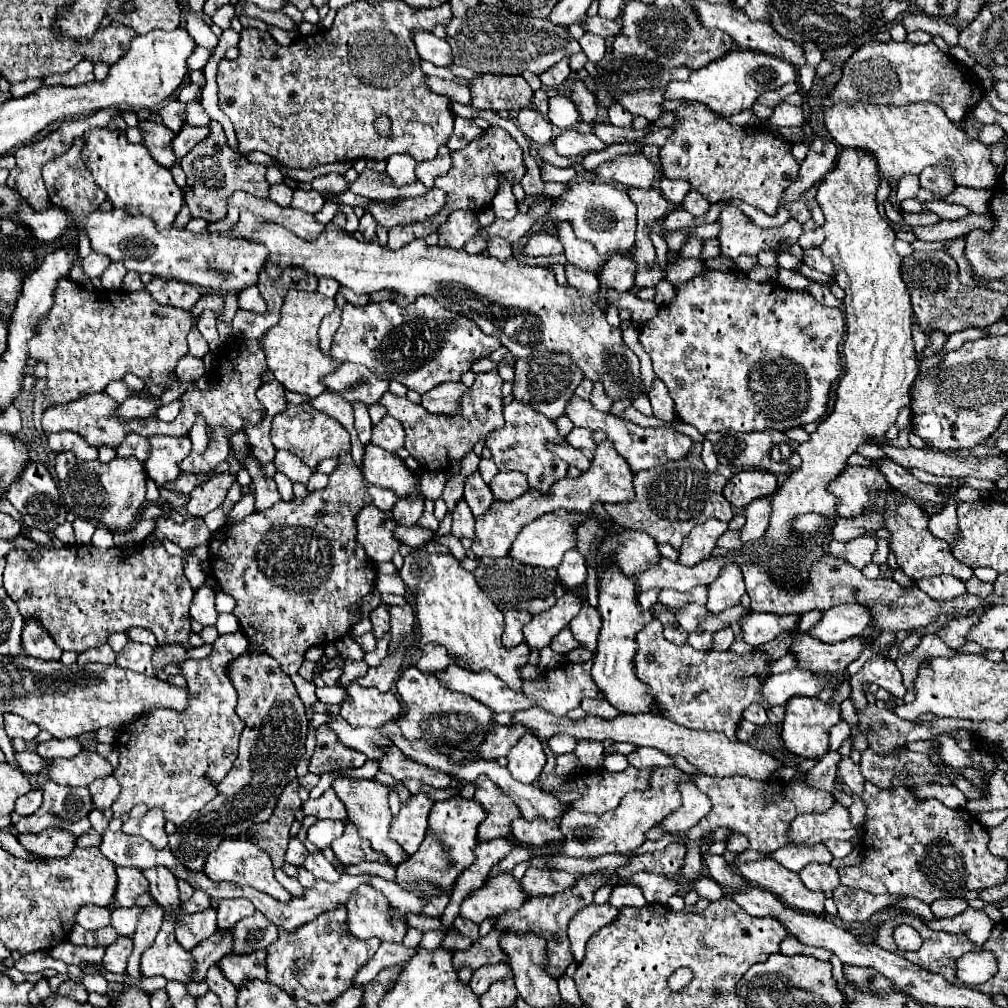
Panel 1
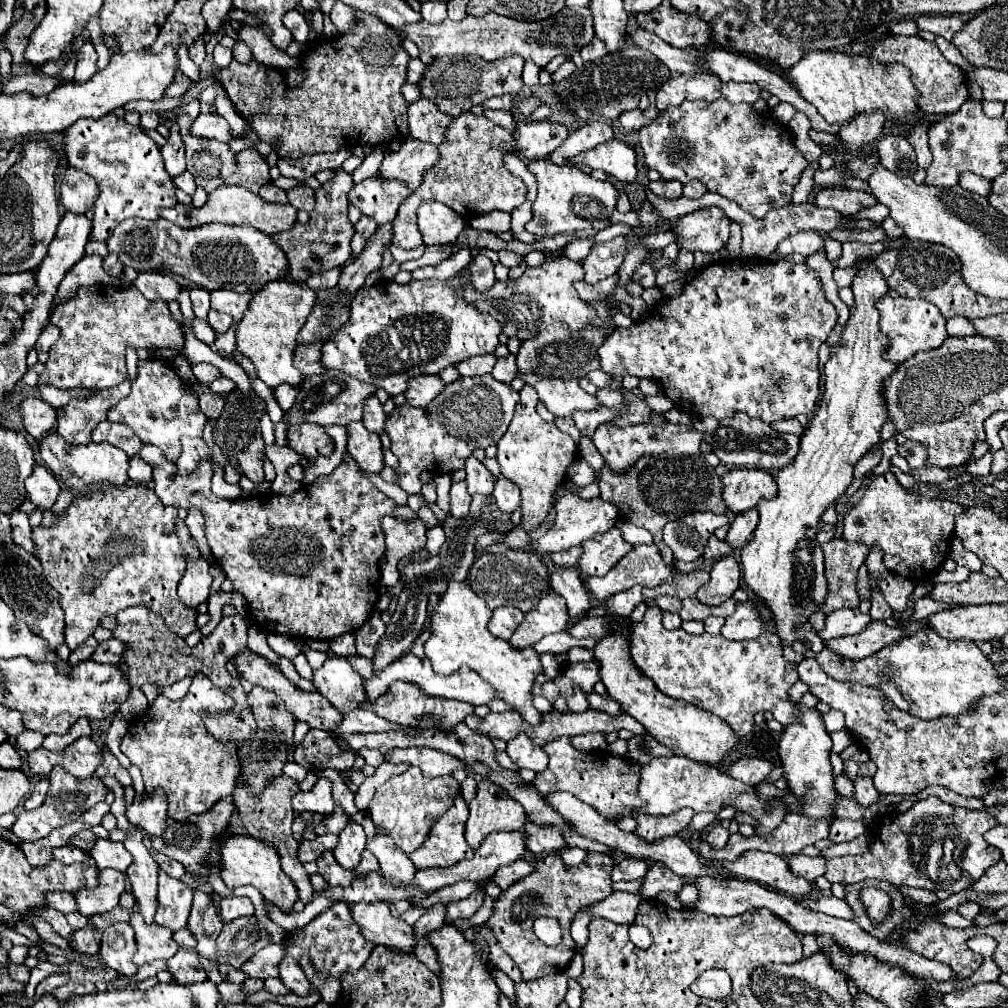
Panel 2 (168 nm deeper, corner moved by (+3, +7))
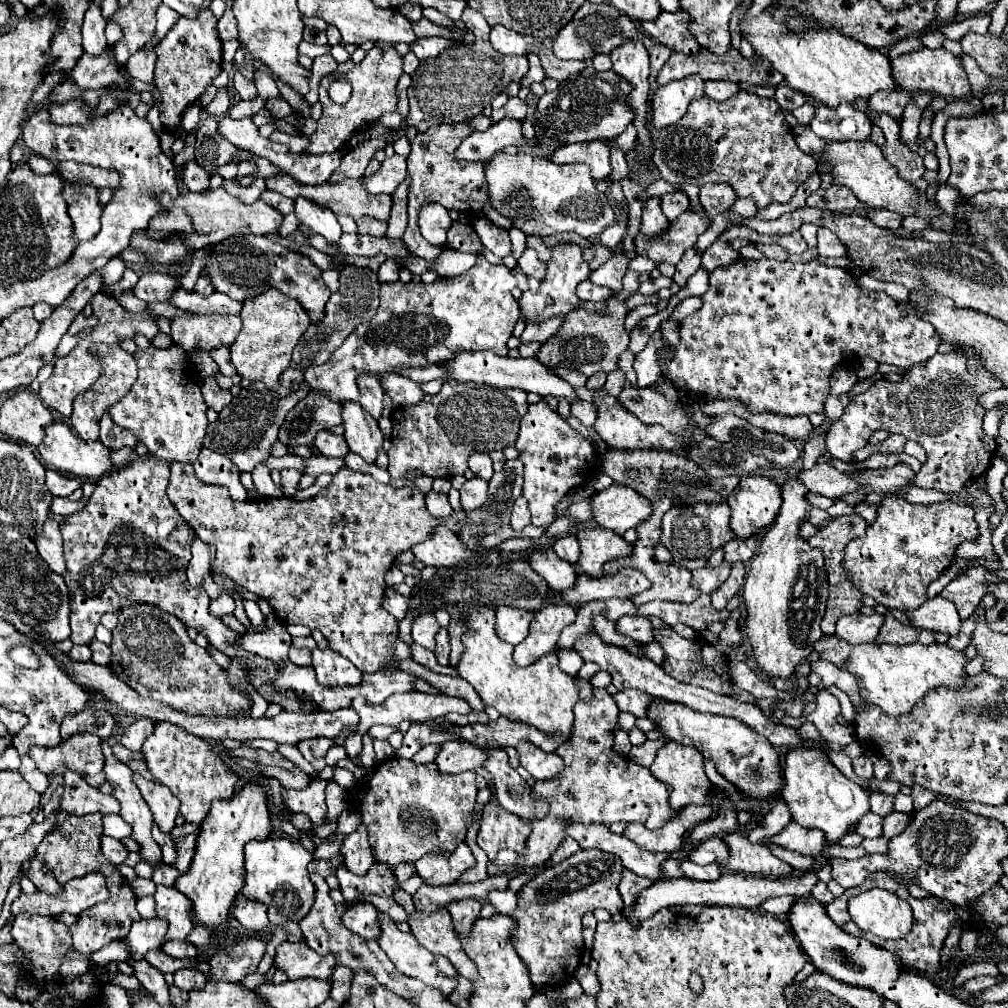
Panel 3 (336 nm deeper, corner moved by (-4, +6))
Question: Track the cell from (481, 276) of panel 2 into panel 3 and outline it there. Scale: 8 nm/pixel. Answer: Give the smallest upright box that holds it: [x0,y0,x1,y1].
[304,256,520,400]

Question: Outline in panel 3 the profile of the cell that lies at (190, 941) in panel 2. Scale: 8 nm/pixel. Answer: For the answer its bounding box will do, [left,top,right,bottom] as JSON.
[162,940,198,958]

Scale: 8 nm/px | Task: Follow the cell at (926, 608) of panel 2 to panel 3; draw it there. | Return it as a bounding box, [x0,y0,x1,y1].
[940,566,998,620]

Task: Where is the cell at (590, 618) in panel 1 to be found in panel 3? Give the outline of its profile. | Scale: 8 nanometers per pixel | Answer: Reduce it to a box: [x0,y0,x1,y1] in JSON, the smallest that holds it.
[528,550,578,592]

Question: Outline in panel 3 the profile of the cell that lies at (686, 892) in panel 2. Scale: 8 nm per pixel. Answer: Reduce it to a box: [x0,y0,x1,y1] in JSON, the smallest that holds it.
[622,872,818,920]

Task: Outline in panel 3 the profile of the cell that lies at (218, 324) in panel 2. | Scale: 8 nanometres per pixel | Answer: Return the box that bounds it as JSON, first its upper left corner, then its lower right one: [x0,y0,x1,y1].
[172,314,240,352]

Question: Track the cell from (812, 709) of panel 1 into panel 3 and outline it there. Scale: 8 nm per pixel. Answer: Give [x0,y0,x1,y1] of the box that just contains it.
[782,740,870,842]

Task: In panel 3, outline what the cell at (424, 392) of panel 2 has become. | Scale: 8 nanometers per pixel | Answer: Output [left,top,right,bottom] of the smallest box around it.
[382,374,426,406]

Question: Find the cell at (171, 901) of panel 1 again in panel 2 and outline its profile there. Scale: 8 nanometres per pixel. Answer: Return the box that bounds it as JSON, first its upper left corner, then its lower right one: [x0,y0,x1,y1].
[155,871,193,931]

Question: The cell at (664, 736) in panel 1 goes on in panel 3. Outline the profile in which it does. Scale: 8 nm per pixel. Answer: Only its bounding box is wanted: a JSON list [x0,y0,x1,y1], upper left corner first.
[454,716,566,752]

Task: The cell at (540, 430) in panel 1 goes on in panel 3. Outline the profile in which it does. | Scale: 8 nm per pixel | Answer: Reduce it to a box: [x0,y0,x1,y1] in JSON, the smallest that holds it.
[514,400,596,526]

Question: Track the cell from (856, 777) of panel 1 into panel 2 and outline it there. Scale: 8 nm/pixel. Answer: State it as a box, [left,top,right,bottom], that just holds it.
[855,777,879,807]

